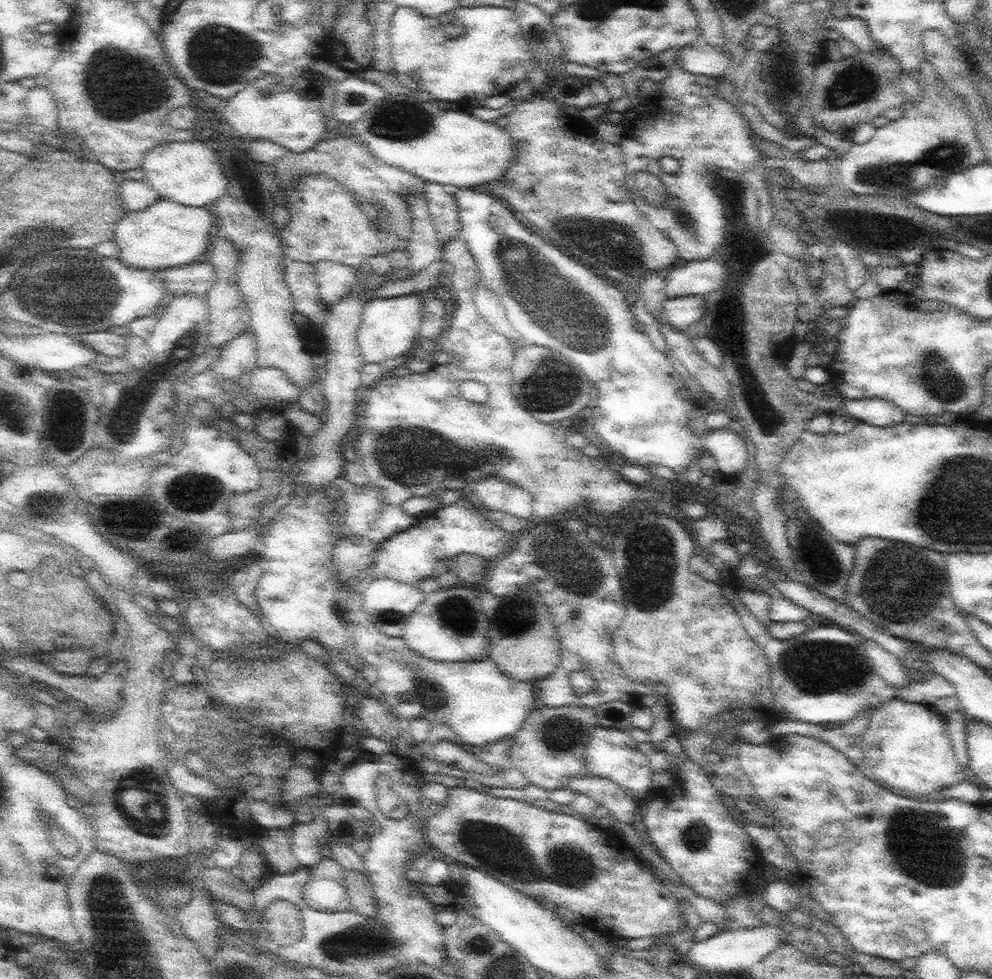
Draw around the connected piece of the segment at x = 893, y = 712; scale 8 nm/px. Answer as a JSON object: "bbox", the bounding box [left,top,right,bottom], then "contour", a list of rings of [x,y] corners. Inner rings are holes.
{"bbox":[862,697,966,796],"contour":[[[894,697],[892,698],[892,700],[888,700],[888,702],[878,705],[872,713],[872,716],[870,716],[869,718],[869,725],[866,729],[866,732],[864,733],[864,735],[862,735],[862,748],[867,765],[871,768],[871,771],[874,772],[877,781],[887,788],[891,788],[895,792],[903,794],[922,794],[922,796],[924,796],[924,794],[932,794],[932,792],[938,792],[938,790],[950,788],[950,786],[954,786],[954,784],[959,784],[960,782],[963,782],[966,772],[960,766],[956,758],[952,739],[950,738],[950,731],[948,731],[947,719],[933,705],[912,703],[904,701],[898,697]]]}

